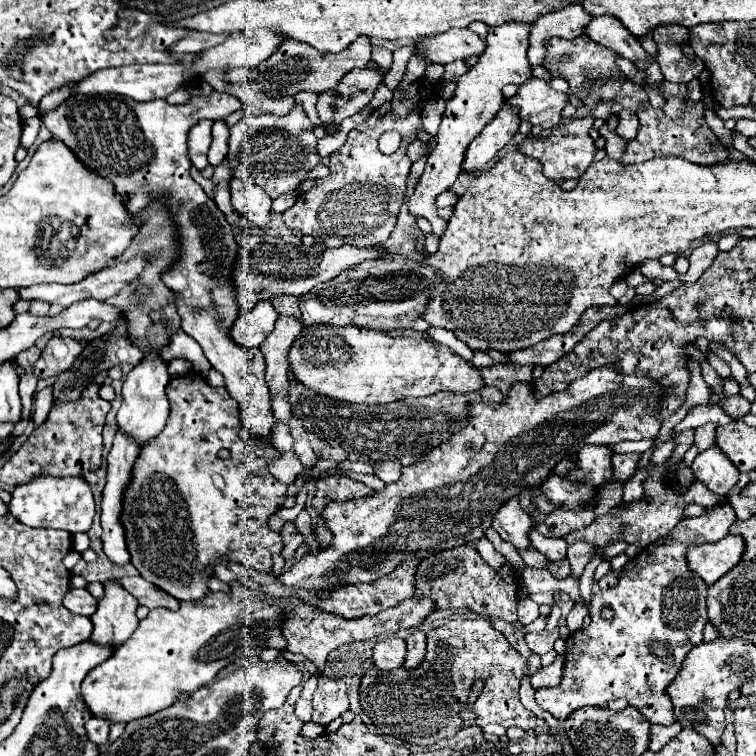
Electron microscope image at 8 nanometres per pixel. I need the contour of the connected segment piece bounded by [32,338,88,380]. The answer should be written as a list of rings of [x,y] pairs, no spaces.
[[[52,338],[38,362],[32,366],[34,376],[38,380],[54,378],[60,372],[66,372],[72,366],[72,360],[80,356],[80,352],[88,346],[88,340],[76,340],[76,338]]]

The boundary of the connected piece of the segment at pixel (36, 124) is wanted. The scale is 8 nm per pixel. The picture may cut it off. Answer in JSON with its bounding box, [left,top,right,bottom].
[20,116,42,149]

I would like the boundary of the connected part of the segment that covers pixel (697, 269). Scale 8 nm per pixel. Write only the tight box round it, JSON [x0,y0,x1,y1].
[680,242,718,282]

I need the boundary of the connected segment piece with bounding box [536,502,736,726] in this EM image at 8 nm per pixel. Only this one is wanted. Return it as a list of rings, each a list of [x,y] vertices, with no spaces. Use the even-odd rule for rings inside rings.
[[[728,502],[716,504],[708,508],[702,516],[684,518],[672,530],[672,534],[658,538],[650,546],[646,546],[636,558],[632,558],[620,572],[620,582],[612,590],[602,590],[592,596],[590,618],[592,624],[586,630],[572,632],[566,640],[566,654],[564,654],[564,678],[556,688],[540,688],[536,690],[536,704],[550,712],[558,720],[566,720],[570,712],[582,706],[606,706],[614,698],[628,700],[630,706],[638,708],[652,724],[670,726],[676,722],[674,704],[668,696],[668,686],[678,676],[682,662],[686,660],[688,652],[702,642],[706,618],[706,596],[708,584],[696,576],[688,568],[686,552],[692,546],[700,544],[714,544],[728,536],[732,522],[736,520],[734,508]],[[602,608],[610,608],[614,612],[612,620],[602,618]]]

